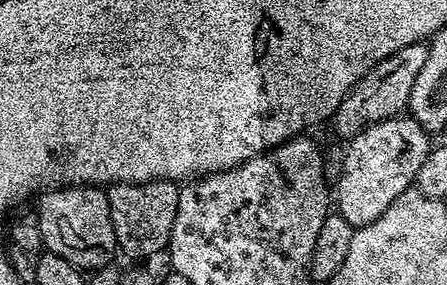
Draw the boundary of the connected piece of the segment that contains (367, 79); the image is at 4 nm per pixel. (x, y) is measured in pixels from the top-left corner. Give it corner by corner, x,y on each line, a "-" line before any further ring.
425,44
409,45
366,73
334,113
332,126
339,133
337,136
353,139
368,127
405,114
410,104
412,87
416,87
416,79
420,79
420,71
424,71
424,63
428,63
429,55
430,50

